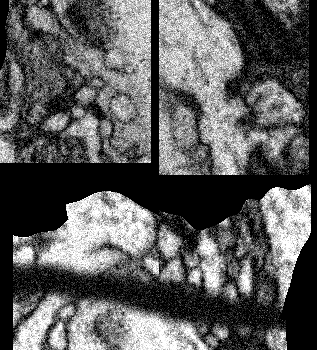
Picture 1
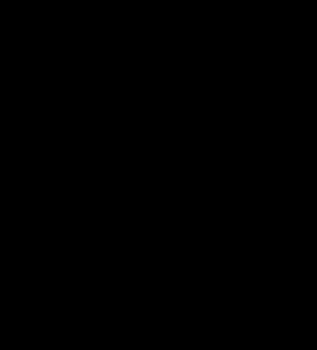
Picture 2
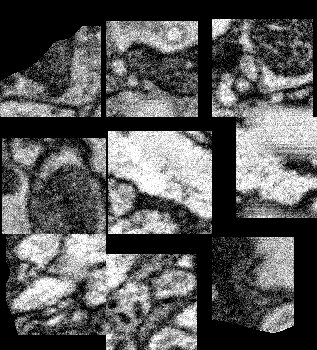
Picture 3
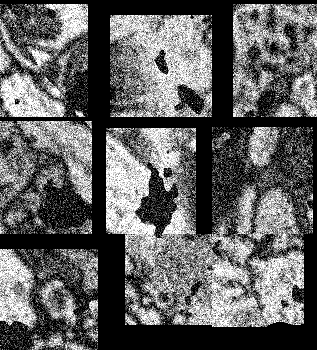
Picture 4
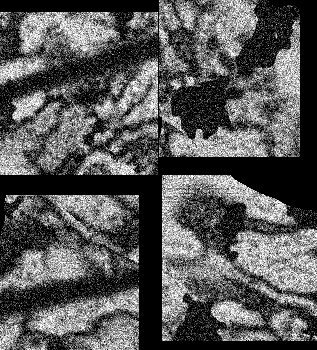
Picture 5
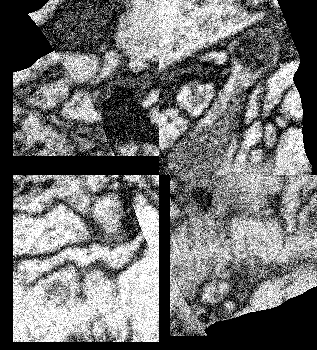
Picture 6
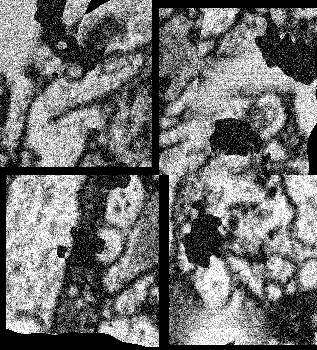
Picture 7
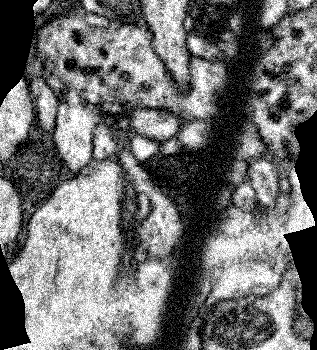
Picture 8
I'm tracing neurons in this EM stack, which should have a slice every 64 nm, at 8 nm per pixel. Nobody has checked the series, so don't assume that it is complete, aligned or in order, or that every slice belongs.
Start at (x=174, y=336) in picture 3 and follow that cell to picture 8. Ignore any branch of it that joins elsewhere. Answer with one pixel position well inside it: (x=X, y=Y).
(x=45, y=100)

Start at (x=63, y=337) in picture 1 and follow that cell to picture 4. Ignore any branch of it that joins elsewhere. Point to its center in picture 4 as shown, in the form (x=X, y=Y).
(x=31, y=200)

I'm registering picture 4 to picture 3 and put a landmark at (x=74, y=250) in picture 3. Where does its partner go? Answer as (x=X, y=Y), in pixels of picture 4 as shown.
(x=186, y=25)

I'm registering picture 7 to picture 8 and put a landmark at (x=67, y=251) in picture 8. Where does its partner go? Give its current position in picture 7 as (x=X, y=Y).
(x=40, y=217)

